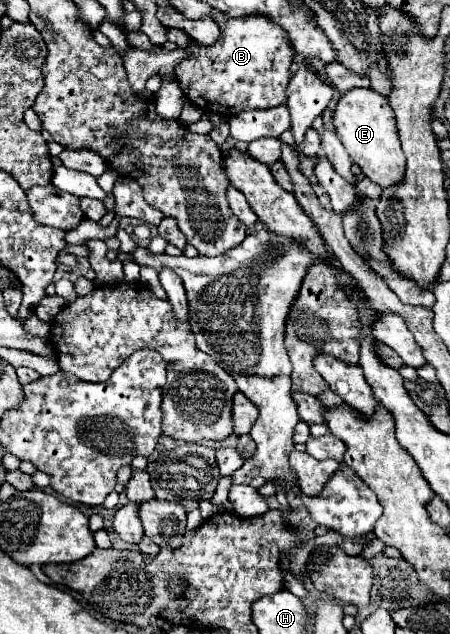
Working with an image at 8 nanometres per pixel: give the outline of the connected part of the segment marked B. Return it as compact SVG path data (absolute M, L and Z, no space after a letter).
M216 16L222 38L218 44L200 46L190 42L194 58L188 58L174 68L176 82L184 96L206 114L220 114L230 118L238 112L274 108L286 104L286 86L290 80L290 64L294 50L288 44L286 32L264 16L222 18Z

